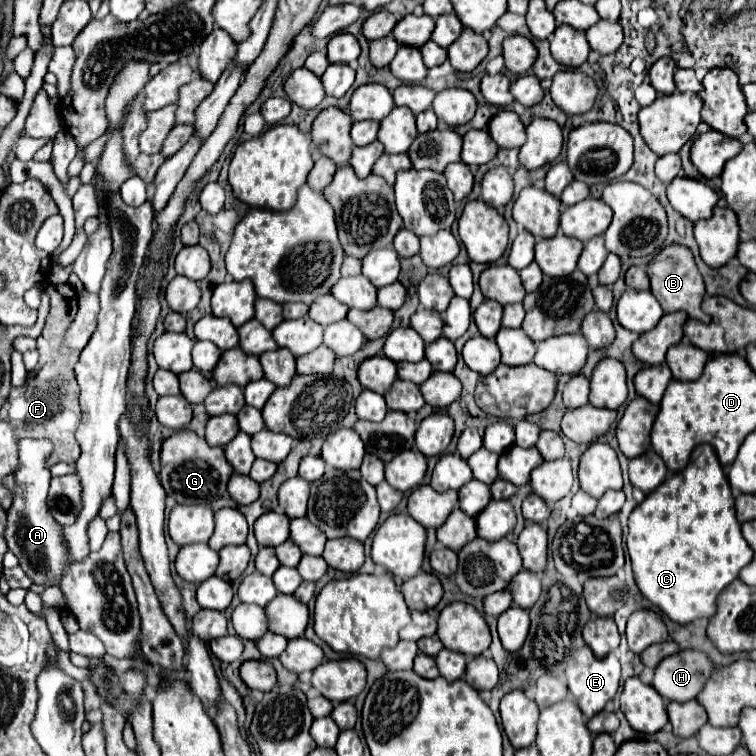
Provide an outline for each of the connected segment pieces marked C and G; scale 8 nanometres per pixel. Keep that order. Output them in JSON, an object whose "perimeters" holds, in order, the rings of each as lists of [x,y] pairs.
{"perimeters":[[[[710,444],[694,448],[688,466],[682,472],[666,478],[642,504],[638,504],[628,522],[628,554],[634,568],[634,578],[640,592],[658,606],[670,620],[690,624],[698,618],[712,618],[716,614],[718,594],[738,578],[738,572],[752,560],[752,548],[746,544],[740,522],[734,516],[734,496],[724,476],[716,450]]],[[[180,430],[172,434],[168,440],[164,440],[160,460],[162,486],[166,494],[174,498],[178,504],[212,504],[226,492],[228,478],[234,472],[228,460],[224,458],[224,450],[218,446],[208,446],[206,440],[192,430]]]]}

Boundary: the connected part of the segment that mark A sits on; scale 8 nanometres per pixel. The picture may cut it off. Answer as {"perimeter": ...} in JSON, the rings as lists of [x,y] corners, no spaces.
{"perimeter":[[[44,438],[20,440],[18,442],[18,460],[20,460],[18,470],[14,474],[8,474],[2,480],[2,486],[12,494],[12,506],[6,512],[8,550],[12,550],[18,556],[22,570],[36,584],[44,584],[48,580],[58,578],[68,560],[68,552],[64,550],[66,546],[62,540],[62,528],[50,516],[48,506],[46,506],[48,484],[50,484],[50,470],[46,466],[46,460],[50,454],[52,454],[50,440],[44,440]]]}

